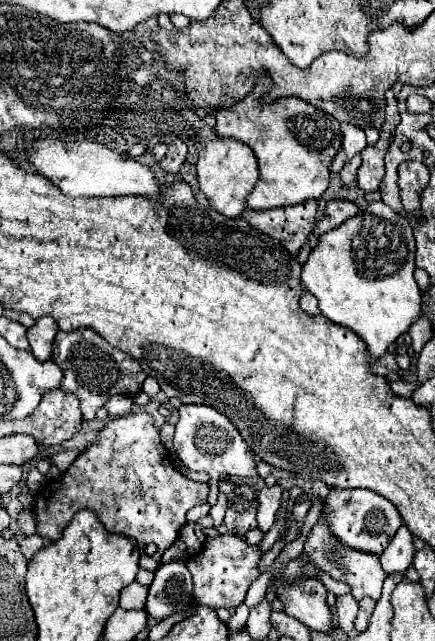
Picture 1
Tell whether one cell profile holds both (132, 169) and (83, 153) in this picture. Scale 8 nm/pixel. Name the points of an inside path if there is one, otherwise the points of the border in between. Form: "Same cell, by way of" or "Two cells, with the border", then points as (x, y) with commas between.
Same cell, by way of (107, 169)

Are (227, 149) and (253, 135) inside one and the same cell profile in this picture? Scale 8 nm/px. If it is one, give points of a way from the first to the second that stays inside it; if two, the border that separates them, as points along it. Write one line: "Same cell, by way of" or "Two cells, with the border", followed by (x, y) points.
Two cells, with the border (217, 137), (238, 140), (238, 142), (246, 144), (246, 146), (252, 148), (258, 159), (260, 179), (252, 193), (248, 196), (247, 209)

